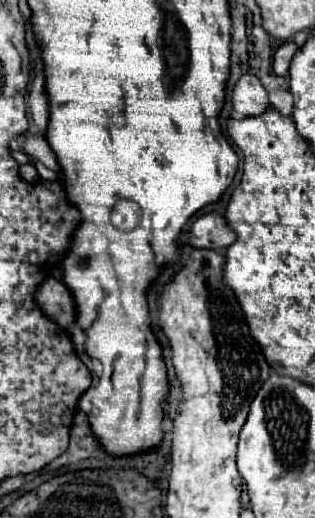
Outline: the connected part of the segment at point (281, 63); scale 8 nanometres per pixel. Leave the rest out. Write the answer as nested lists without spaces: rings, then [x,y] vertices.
[[[283,42],[279,46],[279,50],[275,52],[275,58],[273,58],[273,70],[277,76],[285,76],[289,72],[289,64],[297,50],[299,50],[299,46],[295,42]]]

